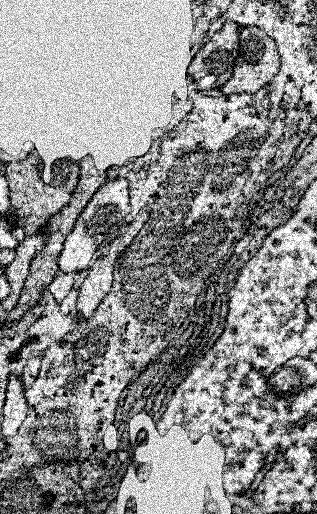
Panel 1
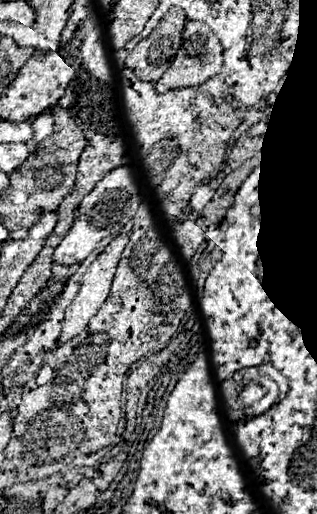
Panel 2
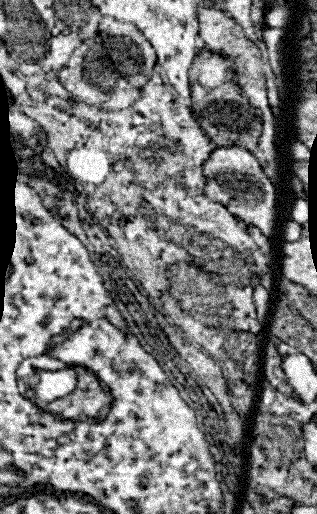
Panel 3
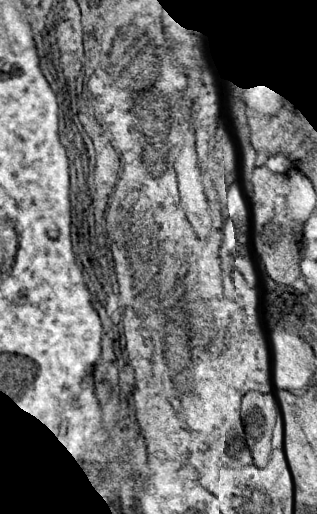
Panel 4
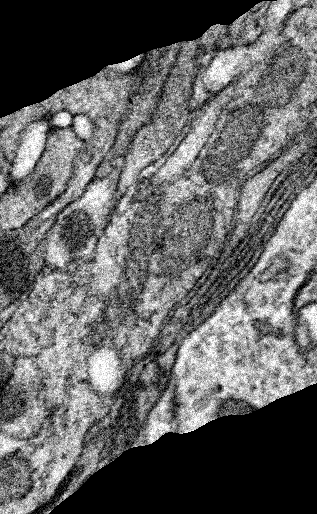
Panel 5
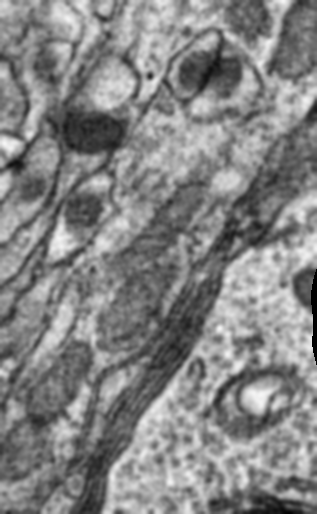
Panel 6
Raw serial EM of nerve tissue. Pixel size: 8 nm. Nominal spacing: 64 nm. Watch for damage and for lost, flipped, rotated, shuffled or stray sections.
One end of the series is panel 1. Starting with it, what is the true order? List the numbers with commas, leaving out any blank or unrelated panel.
1, 2, 4, 6, 5, 3

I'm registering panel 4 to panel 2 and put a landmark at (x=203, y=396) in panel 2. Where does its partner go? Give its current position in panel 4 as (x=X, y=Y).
(x=41, y=195)

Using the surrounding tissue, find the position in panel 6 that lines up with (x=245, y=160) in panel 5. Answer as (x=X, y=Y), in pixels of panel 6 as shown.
(x=81, y=389)

